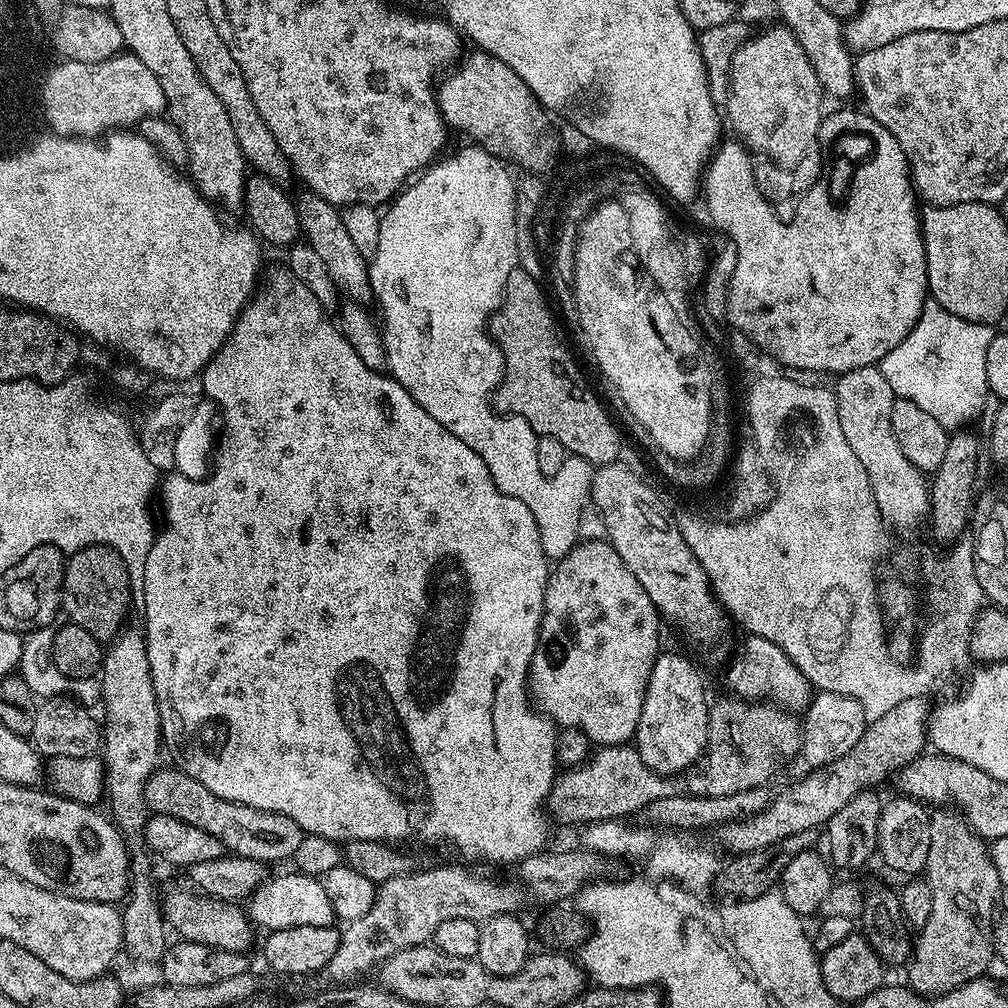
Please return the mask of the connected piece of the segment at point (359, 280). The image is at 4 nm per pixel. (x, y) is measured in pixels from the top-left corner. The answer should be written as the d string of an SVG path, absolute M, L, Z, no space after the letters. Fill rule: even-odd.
M304 190L301 196L297 195L295 202L303 243L310 245L318 253L334 282L337 293L349 301L355 301L363 306L367 305L369 303L367 300L373 299L372 287L368 278L369 261L355 248L354 241L348 237L346 226L340 217L340 208L326 202L326 198L322 198L311 190Z

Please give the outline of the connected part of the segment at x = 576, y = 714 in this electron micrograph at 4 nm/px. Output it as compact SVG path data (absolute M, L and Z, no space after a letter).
M607 539L574 545L548 573L540 636L528 667L528 687L535 707L553 725L586 734L593 745L628 744L638 730L650 670L662 651L660 624L650 594L642 590L638 578L630 574Z

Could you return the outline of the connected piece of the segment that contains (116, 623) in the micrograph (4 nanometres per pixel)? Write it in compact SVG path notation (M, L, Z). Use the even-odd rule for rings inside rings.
M91 544L71 553L64 561L62 612L71 623L82 626L101 642L111 641L121 629L120 622L128 608L128 565L114 549L105 544Z

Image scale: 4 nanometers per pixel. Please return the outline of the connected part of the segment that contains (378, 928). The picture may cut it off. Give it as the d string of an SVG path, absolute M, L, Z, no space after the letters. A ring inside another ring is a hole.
M444 864L441 868L428 868L425 872L409 870L379 885L376 889L374 906L370 906L370 910L366 910L362 918L351 921L340 933L340 945L326 969L326 976L332 979L331 983L336 986L347 985L355 981L352 980L355 976L370 971L372 967L373 971L384 961L389 960L395 952L400 952L403 948L416 948L419 944L428 944L434 930L438 930L438 926L446 922L446 918L466 918L483 922L489 920L491 916L502 916L516 910L520 904L520 896L510 885L499 884L488 876L479 876L478 873L463 868L468 866L460 864Z

